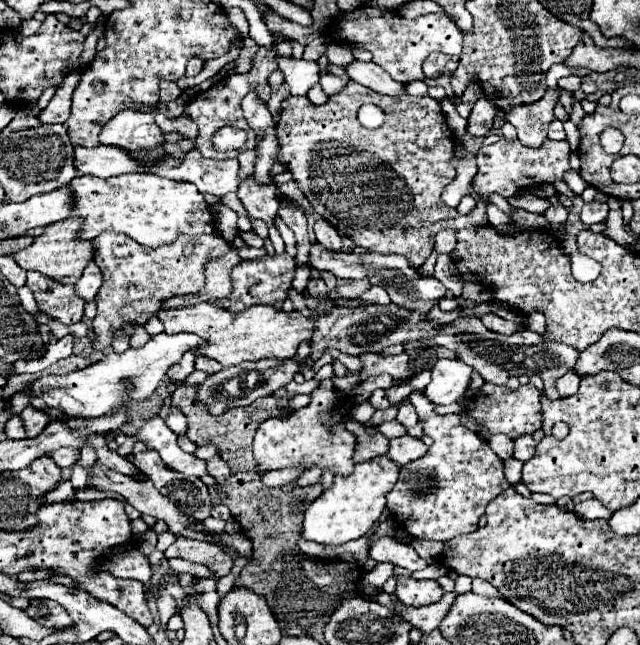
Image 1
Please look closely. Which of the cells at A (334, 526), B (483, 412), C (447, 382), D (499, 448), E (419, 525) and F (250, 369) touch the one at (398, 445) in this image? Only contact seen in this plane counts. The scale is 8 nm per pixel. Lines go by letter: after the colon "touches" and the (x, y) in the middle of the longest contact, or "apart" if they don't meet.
A: touches (393, 461)
B: apart
C: apart
D: apart
E: touches (417, 459)
F: apart

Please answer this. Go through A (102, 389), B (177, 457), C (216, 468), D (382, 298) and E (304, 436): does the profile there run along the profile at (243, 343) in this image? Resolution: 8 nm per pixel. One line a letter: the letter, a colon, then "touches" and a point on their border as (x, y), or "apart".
A: touches (186, 332)
B: apart
C: apart
D: apart
E: apart

